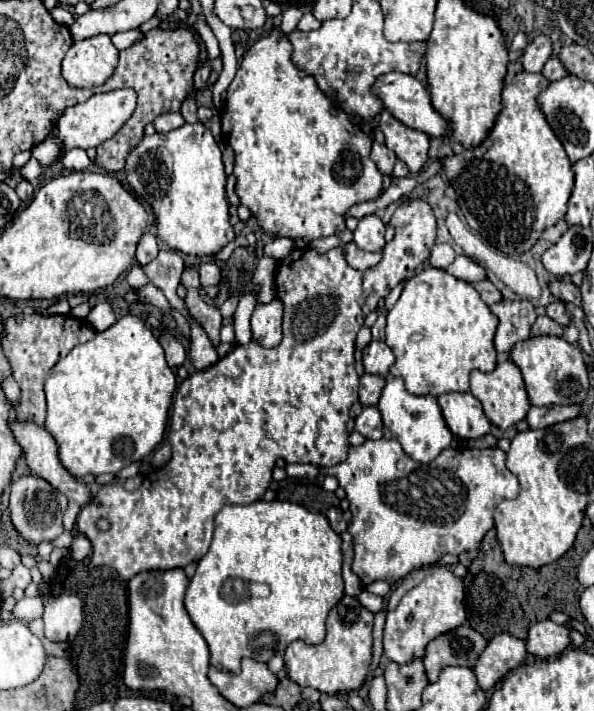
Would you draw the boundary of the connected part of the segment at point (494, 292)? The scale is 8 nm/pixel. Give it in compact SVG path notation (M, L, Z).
M481 280L481 282L473 282L471 284L477 292L479 292L479 296L483 298L483 302L485 304L495 304L495 302L499 302L499 298L501 298L501 292L489 282L489 280Z

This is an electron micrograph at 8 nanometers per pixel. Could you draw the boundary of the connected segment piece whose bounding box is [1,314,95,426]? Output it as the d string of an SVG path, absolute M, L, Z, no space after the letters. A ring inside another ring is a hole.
M15 314L5 320L5 336L3 336L3 354L7 356L13 378L21 386L21 402L19 402L19 418L31 418L39 426L45 422L47 404L43 384L49 370L65 358L77 344L89 342L95 338L95 330L75 316L43 316L43 314Z

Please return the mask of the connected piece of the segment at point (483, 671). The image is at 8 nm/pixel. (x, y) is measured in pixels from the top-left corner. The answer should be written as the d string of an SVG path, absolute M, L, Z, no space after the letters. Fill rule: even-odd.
M501 632L501 634L495 634L487 648L481 652L473 672L477 676L477 682L483 690L489 690L499 678L503 678L509 670L517 668L527 656L527 650L525 650L525 642L507 634L507 632Z

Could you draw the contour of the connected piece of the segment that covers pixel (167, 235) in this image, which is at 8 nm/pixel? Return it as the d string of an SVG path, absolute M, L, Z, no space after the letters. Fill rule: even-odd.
M201 122L185 124L167 134L145 136L129 154L125 176L133 190L153 206L157 234L169 248L203 258L235 240L235 230L229 222L221 150Z

